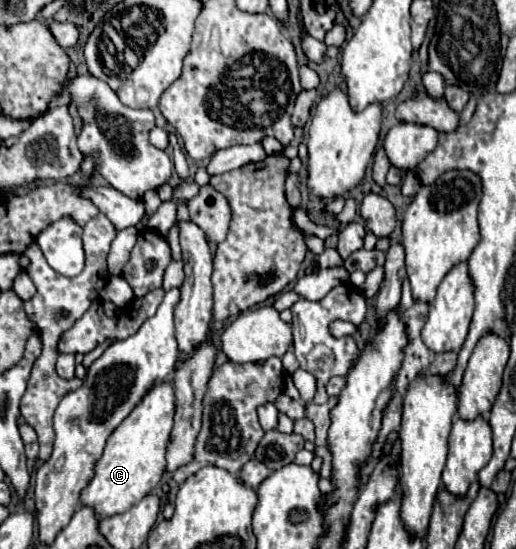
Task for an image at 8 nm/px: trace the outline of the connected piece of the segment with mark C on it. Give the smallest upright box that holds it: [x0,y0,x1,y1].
[79,381,173,519]

